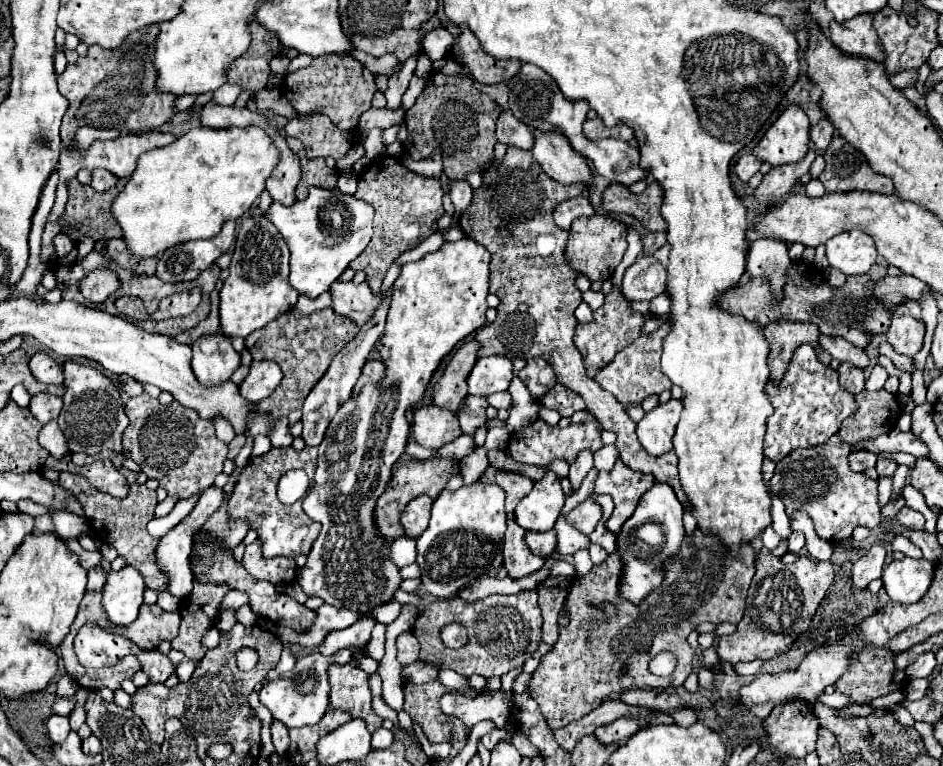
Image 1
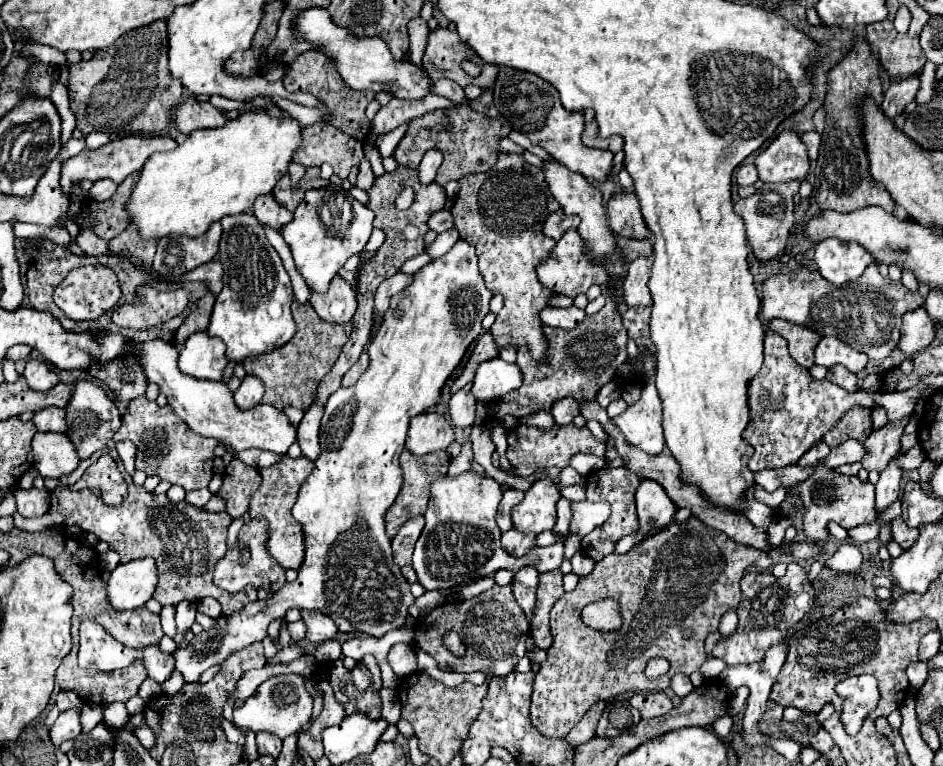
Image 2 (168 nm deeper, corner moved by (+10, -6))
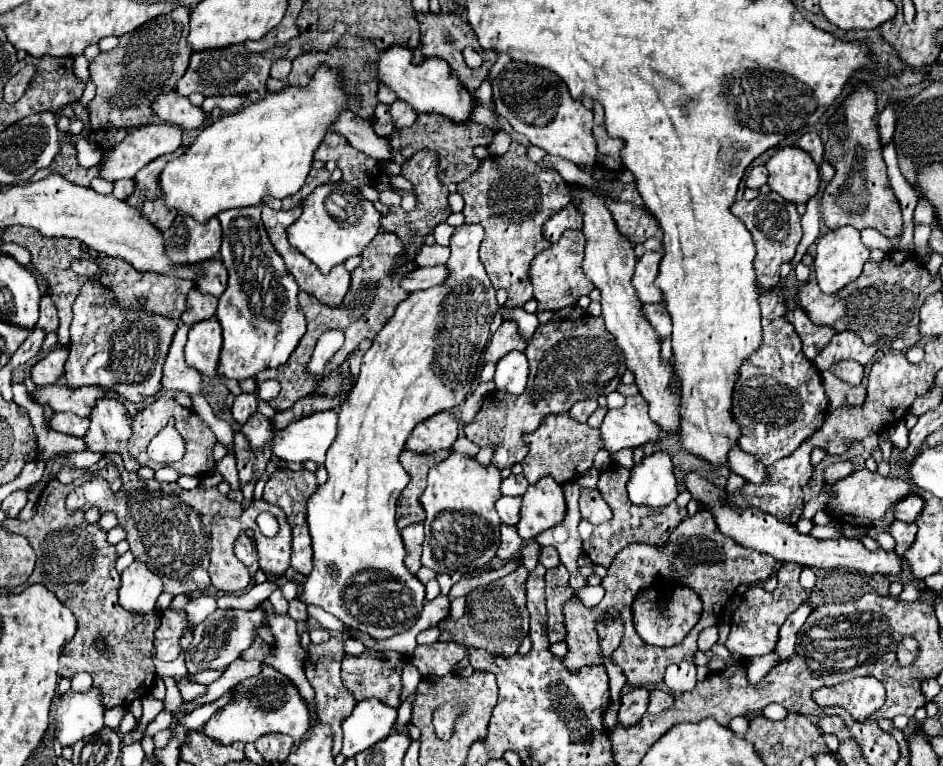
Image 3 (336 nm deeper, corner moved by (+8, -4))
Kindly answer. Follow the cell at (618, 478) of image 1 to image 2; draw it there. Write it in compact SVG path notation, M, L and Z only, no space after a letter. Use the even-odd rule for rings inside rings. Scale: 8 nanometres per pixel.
M603 468L603 470L595 470L587 476L585 480L587 486L587 500L589 502L609 502L611 504L611 516L599 526L595 528L591 534L587 534L581 542L581 550L595 562L599 562L601 558L605 558L607 554L613 552L613 546L617 540L621 540L627 534L633 534L637 528L637 514L635 514L635 490L639 486L639 476L635 476L633 472L627 472L625 468Z

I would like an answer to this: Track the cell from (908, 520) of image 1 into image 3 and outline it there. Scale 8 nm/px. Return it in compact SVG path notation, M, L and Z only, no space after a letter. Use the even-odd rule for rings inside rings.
M893 522L891 526L889 526L889 534L895 538L895 554L897 556L903 556L903 552L913 544L913 540L915 540L915 534L917 534L917 524L915 522L911 522L911 524L907 524L907 522Z

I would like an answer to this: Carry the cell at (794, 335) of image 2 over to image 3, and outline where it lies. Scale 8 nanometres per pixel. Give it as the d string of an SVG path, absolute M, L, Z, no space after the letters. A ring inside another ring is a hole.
M799 308L791 310L791 312L787 312L787 318L795 326L799 338L803 340L803 354L809 360L813 360L829 344L829 340L835 334L835 330L831 326L813 324L805 310L799 310Z

